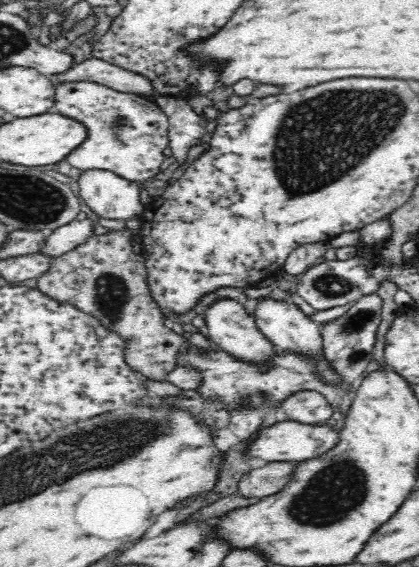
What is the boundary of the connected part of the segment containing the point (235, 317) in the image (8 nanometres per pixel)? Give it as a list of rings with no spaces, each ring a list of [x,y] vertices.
[[[220,300],[218,304],[210,306],[206,310],[206,326],[208,326],[208,340],[212,344],[216,344],[224,354],[228,354],[230,358],[250,364],[254,368],[264,370],[264,374],[268,370],[274,368],[274,358],[278,356],[278,348],[272,344],[272,340],[262,334],[262,330],[258,330],[256,318],[250,316],[238,302],[234,300]]]

